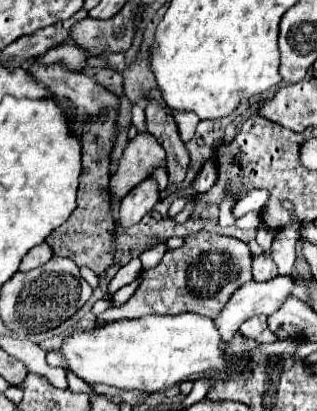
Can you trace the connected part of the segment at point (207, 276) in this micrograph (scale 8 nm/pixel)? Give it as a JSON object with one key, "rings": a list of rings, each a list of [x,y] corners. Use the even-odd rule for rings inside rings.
{"rings":[[[198,231],[190,233],[184,239],[184,247],[170,249],[162,261],[148,271],[142,271],[142,283],[136,293],[118,309],[108,309],[100,313],[98,323],[118,321],[118,319],[136,319],[142,315],[180,315],[196,313],[202,317],[214,319],[232,293],[242,287],[242,283],[252,281],[252,253],[246,243],[236,237]],[[204,287],[218,287],[214,295],[204,295]]]}

